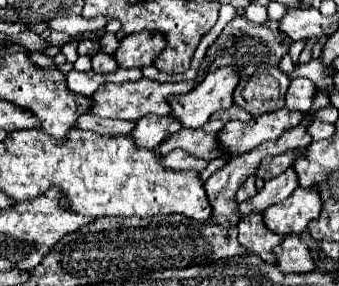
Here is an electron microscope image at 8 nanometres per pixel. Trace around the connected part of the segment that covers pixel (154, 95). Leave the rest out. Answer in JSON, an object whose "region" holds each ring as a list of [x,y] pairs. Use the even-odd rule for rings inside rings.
{"region":[[[142,78],[138,82],[122,82],[122,84],[102,84],[98,92],[92,96],[94,106],[90,114],[100,118],[116,118],[116,120],[130,120],[138,122],[146,114],[170,114],[168,98],[174,94],[186,94],[196,86],[196,82],[156,82]]]}

